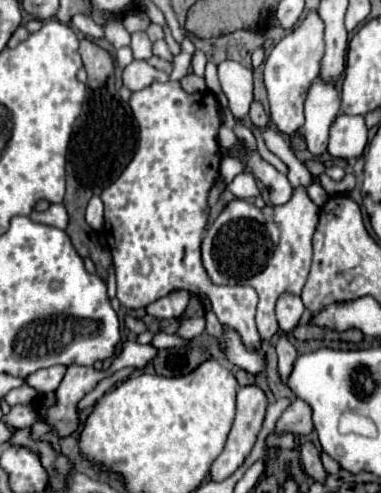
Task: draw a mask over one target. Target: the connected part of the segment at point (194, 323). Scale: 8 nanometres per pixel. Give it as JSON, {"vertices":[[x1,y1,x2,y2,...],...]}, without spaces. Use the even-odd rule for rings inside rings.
{"vertices":[[183,319,181,327,179,327,179,335,187,341,195,339,203,331,205,331,205,319]]}

